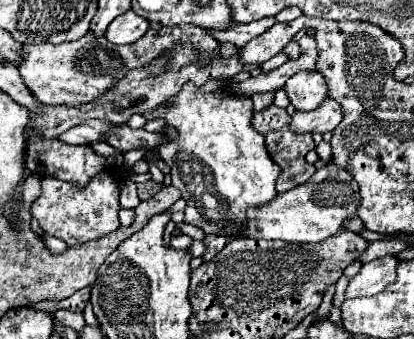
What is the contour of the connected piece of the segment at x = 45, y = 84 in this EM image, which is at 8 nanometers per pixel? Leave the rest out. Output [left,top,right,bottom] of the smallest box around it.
[20,23,218,107]

